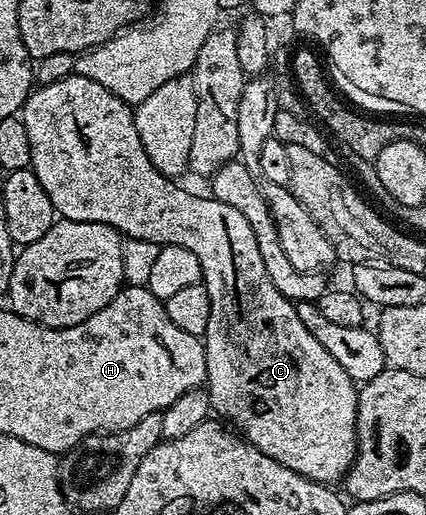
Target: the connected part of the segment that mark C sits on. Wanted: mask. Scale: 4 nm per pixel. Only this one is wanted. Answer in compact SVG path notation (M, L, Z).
M74 73L48 86L39 86L34 92L28 94L27 100L23 104L21 117L29 132L30 169L35 171L37 180L41 180L41 188L45 188L49 200L55 206L55 213L60 219L68 222L100 222L106 226L112 226L113 229L119 231L120 235L136 242L154 242L159 246L189 248L189 252L193 252L193 256L197 256L203 273L201 284L209 292L209 328L205 335L207 351L205 389L211 398L212 411L220 419L226 420L228 423L231 421L230 425L242 437L253 443L261 452L265 452L265 456L273 456L273 460L277 460L277 464L285 464L285 468L314 482L335 484L338 478L339 481L346 479L347 469L355 461L355 421L357 420L357 400L359 399L357 384L345 372L345 368L341 368L341 364L337 364L337 360L333 360L333 356L329 356L329 352L325 352L325 348L321 348L321 344L317 344L315 337L309 333L309 328L305 328L305 324L301 324L301 316L297 316L295 303L281 292L277 292L273 280L269 280L269 272L265 272L265 260L261 260L261 248L257 248L257 236L253 236L253 228L249 228L249 220L245 220L245 216L235 214L233 218L235 222L215 222L217 206L210 197L202 198L199 194L190 194L189 191L182 190L175 183L178 181L162 174L149 160L149 156L141 144L141 136L137 136L132 107L128 103L122 102L113 92L109 92L109 88L97 84L97 80L89 80L85 76Z

